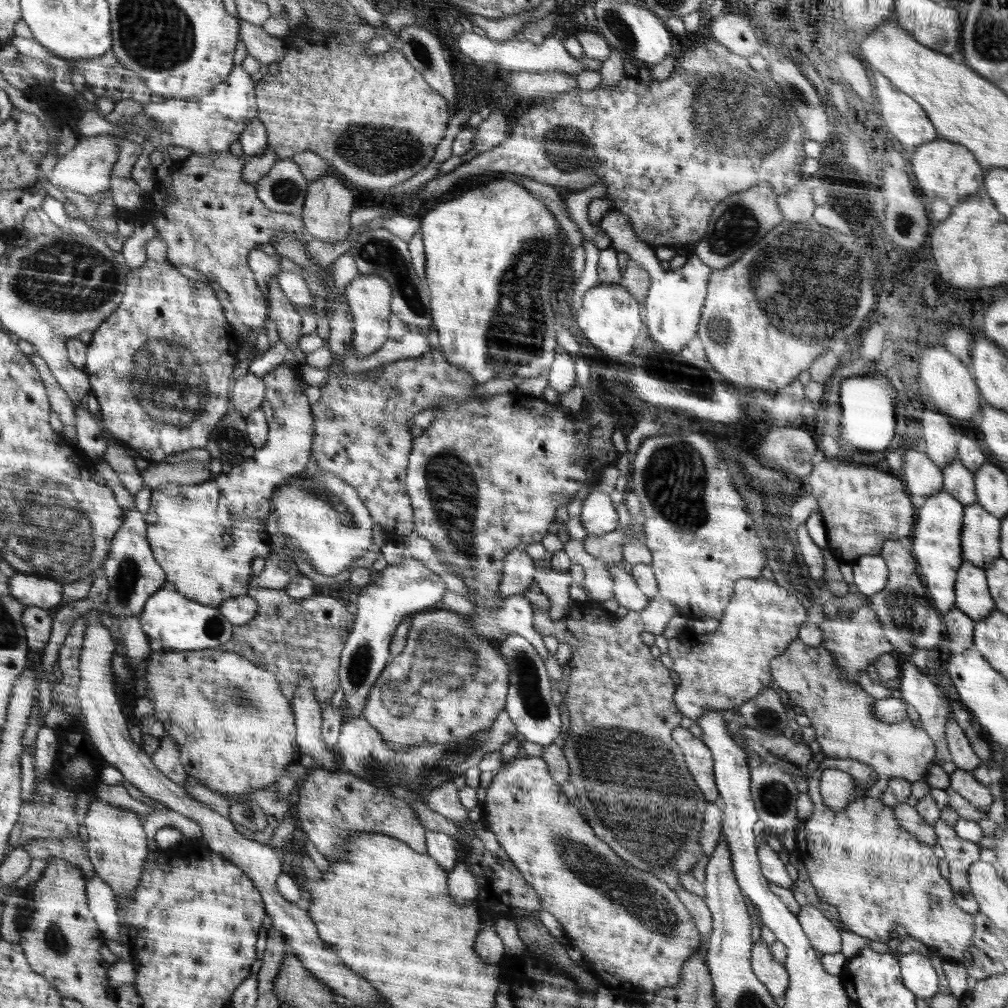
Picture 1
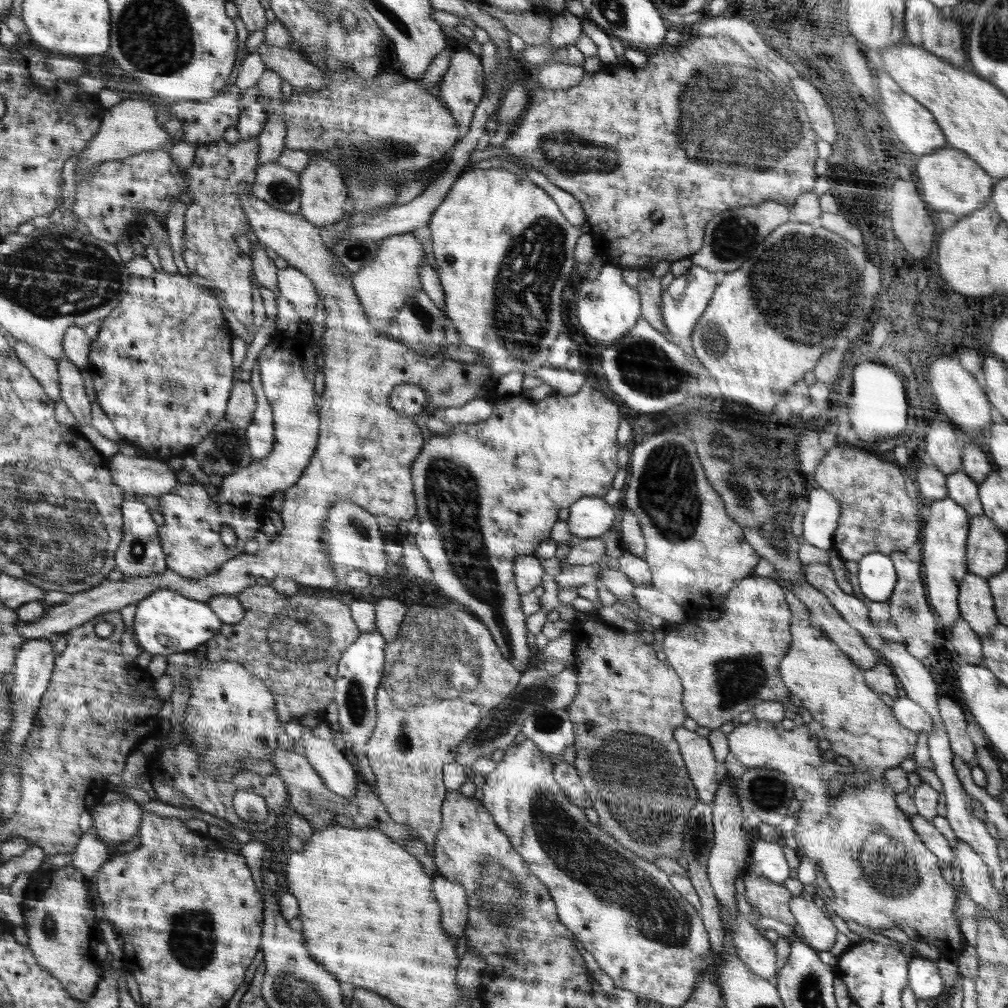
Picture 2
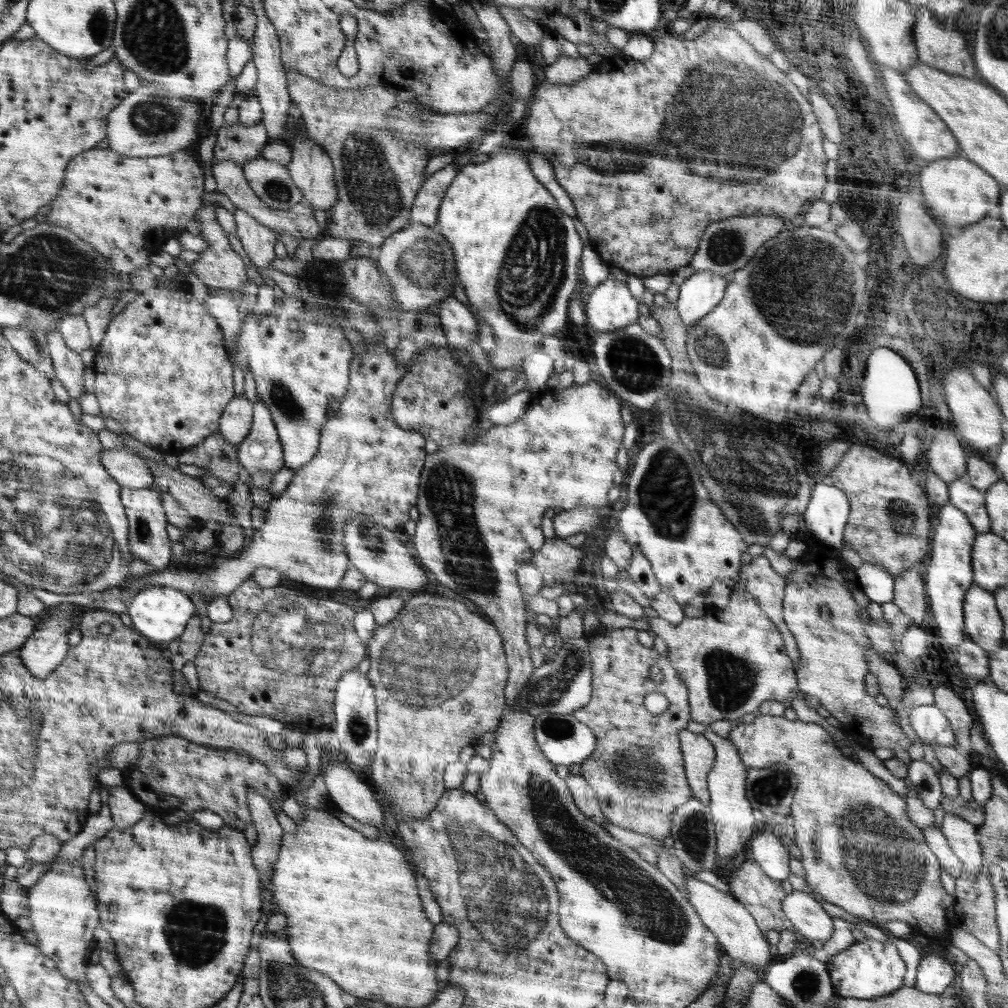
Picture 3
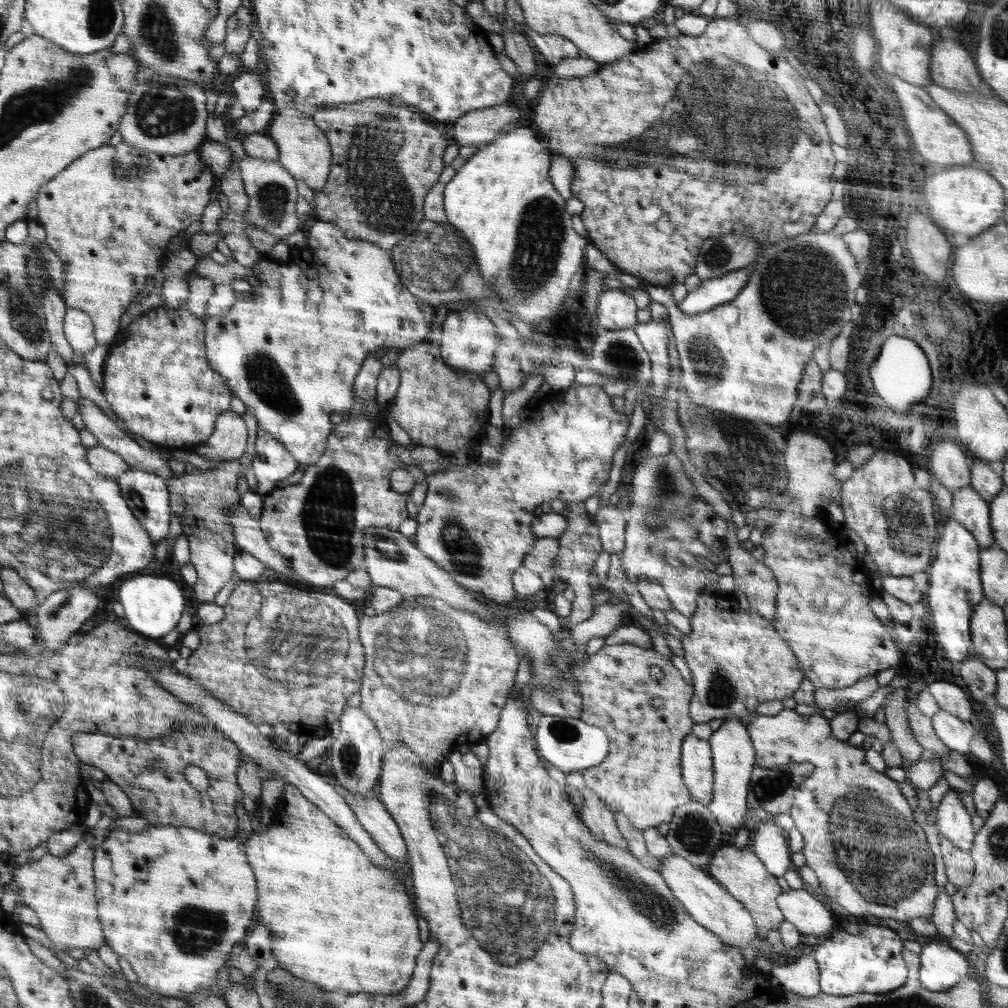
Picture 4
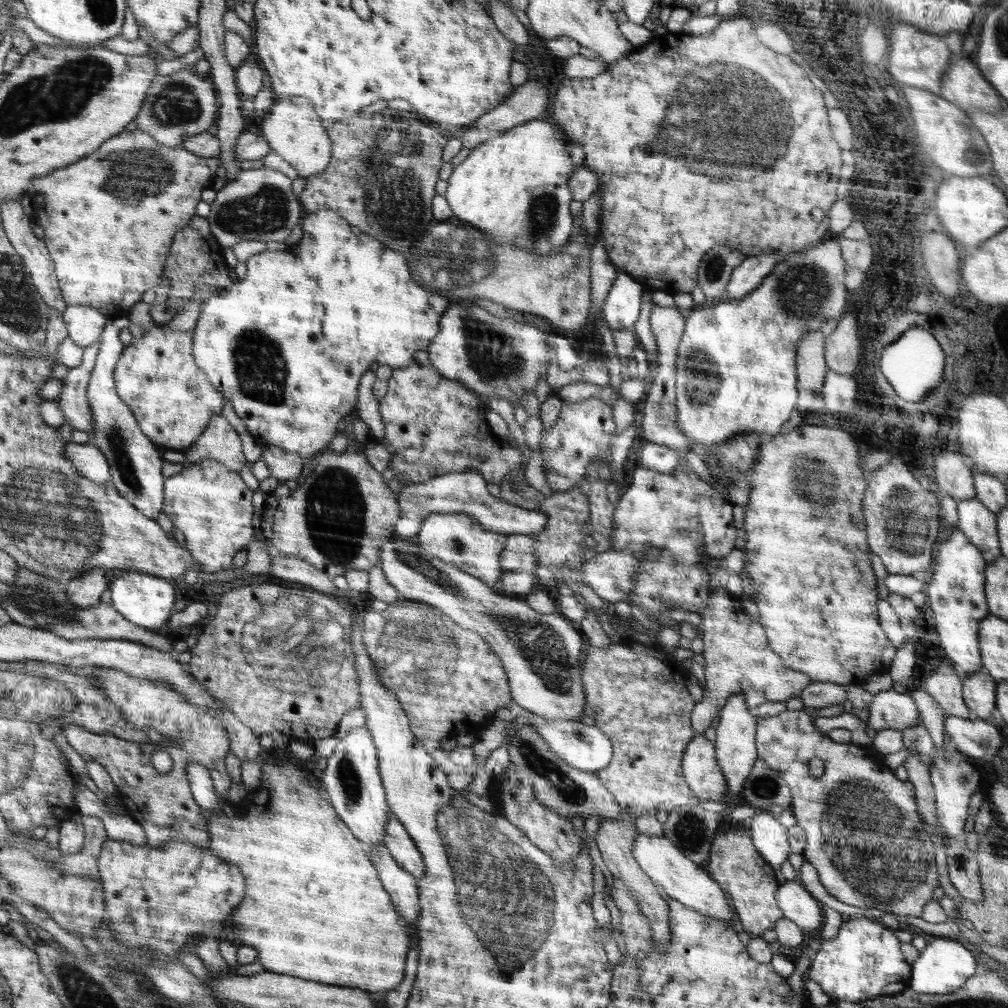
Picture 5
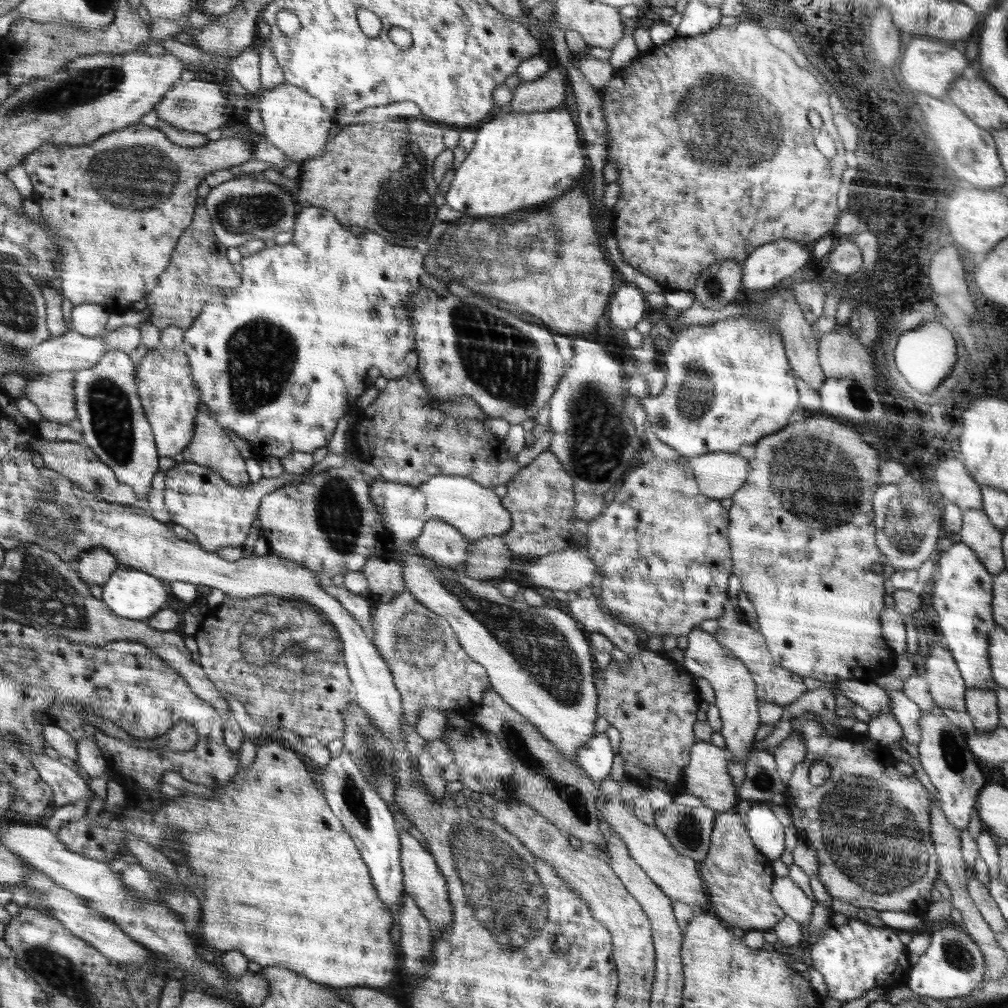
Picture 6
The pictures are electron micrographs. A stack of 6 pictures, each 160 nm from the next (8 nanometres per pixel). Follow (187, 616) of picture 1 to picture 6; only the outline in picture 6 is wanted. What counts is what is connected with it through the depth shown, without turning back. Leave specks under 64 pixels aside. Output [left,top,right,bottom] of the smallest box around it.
[102,566,168,621]

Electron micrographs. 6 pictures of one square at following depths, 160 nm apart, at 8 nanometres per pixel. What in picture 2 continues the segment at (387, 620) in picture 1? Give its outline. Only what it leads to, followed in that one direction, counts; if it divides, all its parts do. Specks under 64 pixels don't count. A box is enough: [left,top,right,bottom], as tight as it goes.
[336,626,387,748]

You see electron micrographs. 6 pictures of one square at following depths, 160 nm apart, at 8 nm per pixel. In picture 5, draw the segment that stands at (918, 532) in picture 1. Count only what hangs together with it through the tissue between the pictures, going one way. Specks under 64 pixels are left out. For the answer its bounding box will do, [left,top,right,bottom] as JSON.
[926,528,989,677]

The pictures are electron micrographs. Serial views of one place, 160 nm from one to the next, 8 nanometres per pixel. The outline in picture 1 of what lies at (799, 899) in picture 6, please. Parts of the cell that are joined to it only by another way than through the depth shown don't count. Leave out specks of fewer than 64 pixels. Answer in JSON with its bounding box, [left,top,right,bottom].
[797,905,841,954]

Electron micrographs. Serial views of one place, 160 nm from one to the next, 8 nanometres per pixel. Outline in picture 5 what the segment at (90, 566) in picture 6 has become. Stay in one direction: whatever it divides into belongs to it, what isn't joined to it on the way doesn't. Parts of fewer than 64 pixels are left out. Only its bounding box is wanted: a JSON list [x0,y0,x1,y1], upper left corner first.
[65,569,109,607]

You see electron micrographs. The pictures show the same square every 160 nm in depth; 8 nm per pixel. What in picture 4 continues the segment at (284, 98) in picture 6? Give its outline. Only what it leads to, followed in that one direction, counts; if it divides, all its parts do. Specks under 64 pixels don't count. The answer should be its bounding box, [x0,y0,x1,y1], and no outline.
[270,108,330,191]

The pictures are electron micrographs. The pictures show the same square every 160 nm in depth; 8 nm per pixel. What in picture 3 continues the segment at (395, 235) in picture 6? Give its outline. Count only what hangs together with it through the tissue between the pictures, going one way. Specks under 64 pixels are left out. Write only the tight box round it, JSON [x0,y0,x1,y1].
[286,70,432,247]

